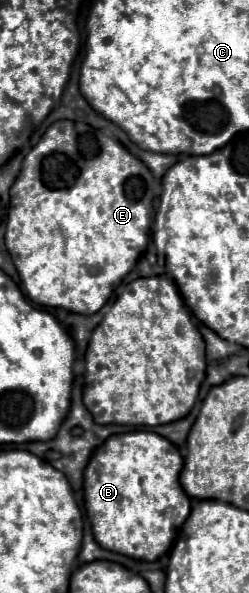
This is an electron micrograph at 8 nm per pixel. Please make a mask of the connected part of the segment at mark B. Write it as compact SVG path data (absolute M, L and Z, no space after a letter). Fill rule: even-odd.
M137 430L137 432L111 436L93 454L91 462L85 468L85 508L93 524L95 540L107 550L131 556L135 560L145 560L145 562L155 562L167 550L171 550L177 540L177 532L187 520L191 510L189 508L191 500L179 486L181 468L183 468L183 458L179 450L167 438L155 432Z

